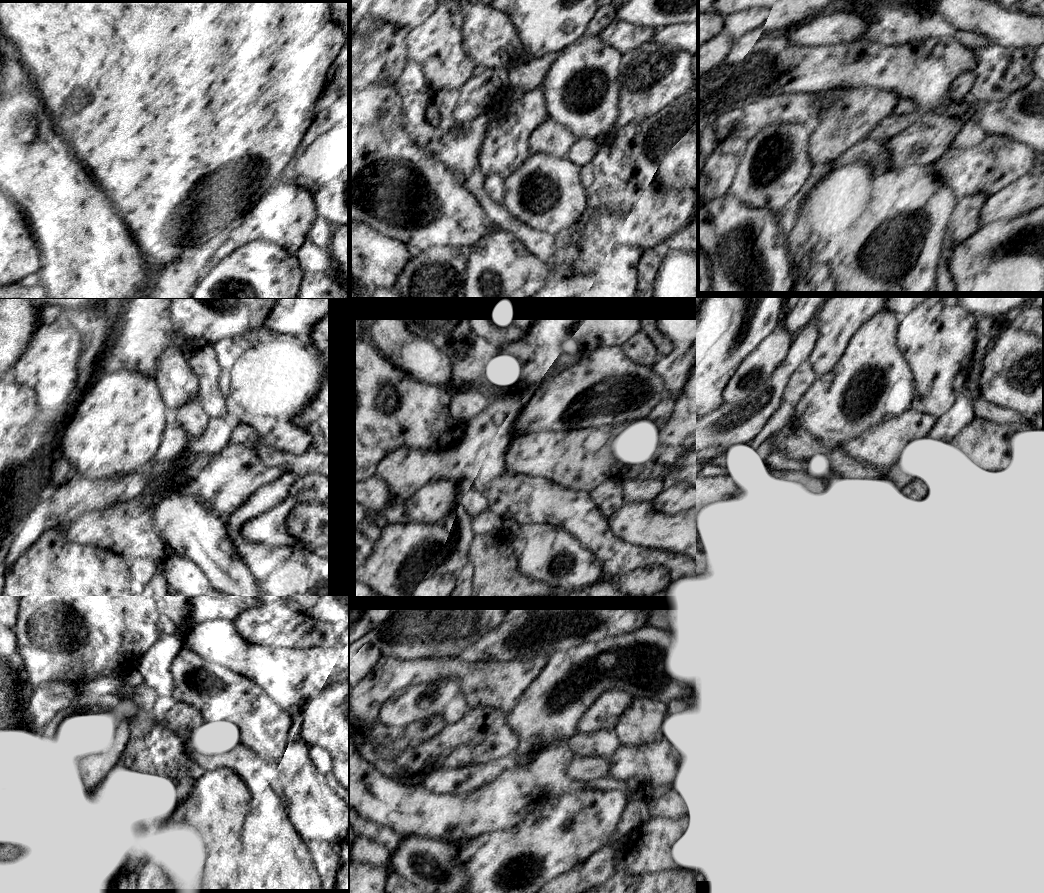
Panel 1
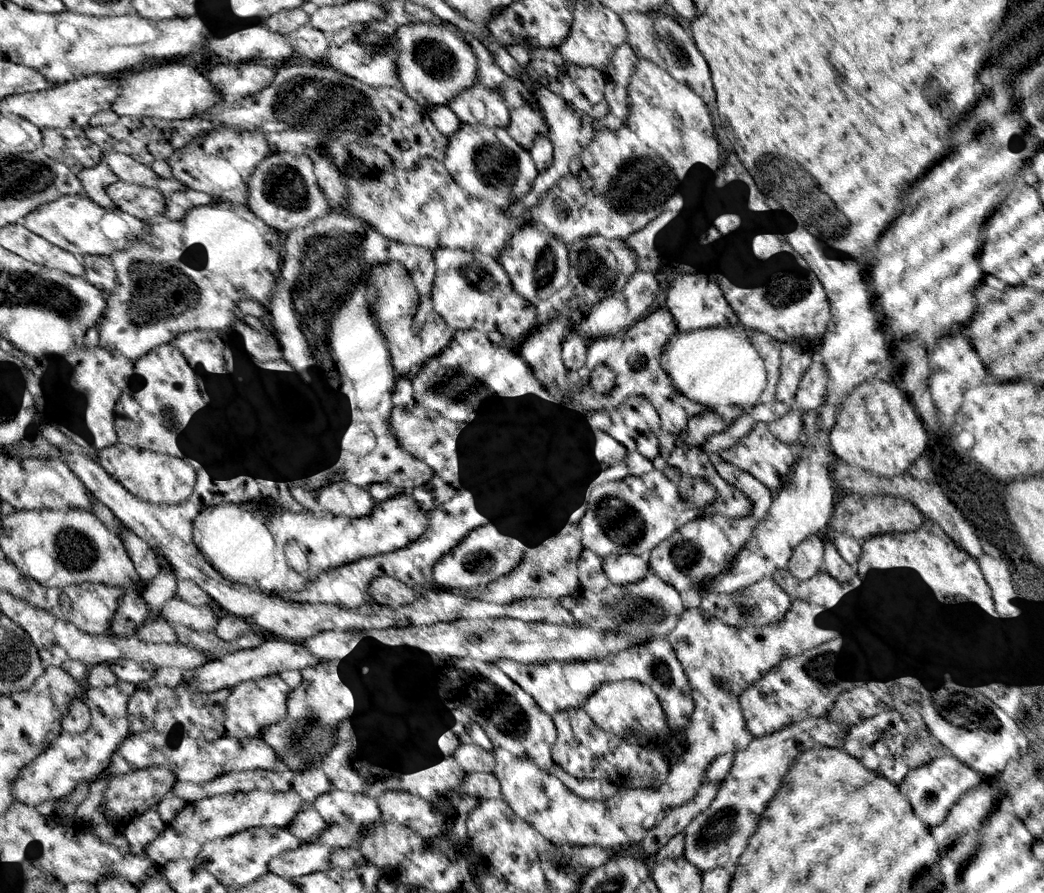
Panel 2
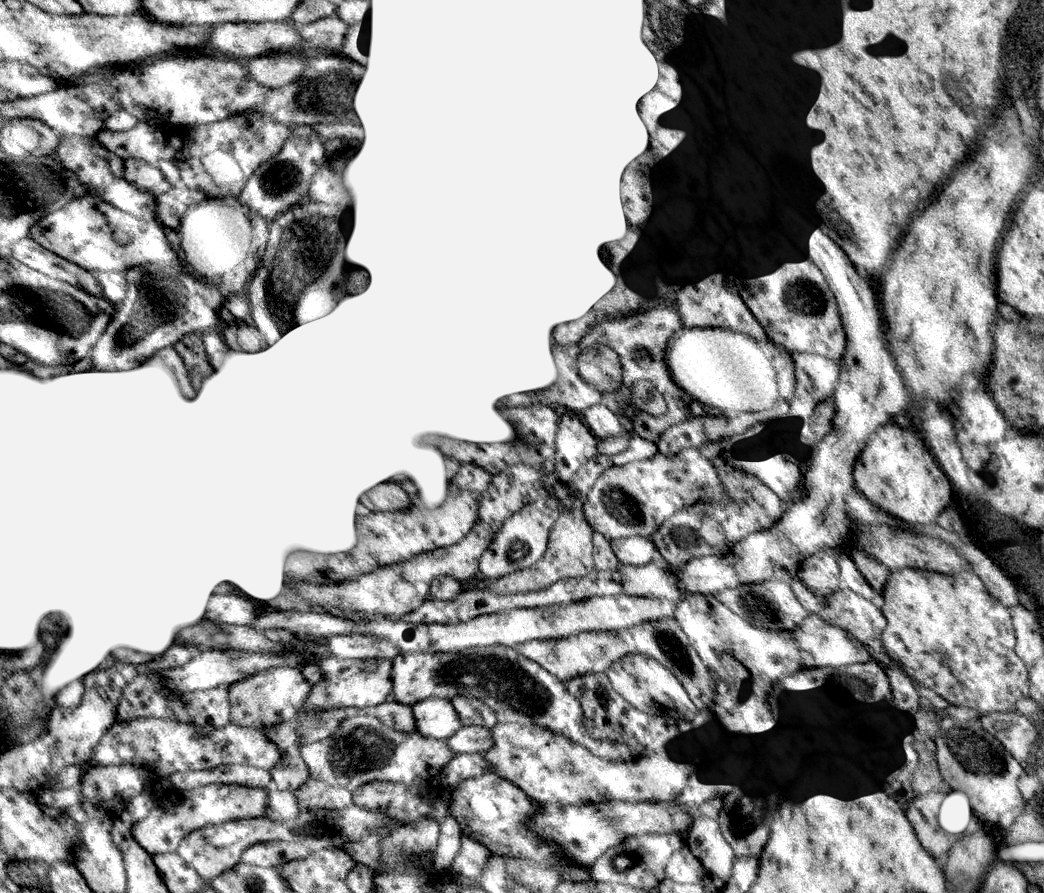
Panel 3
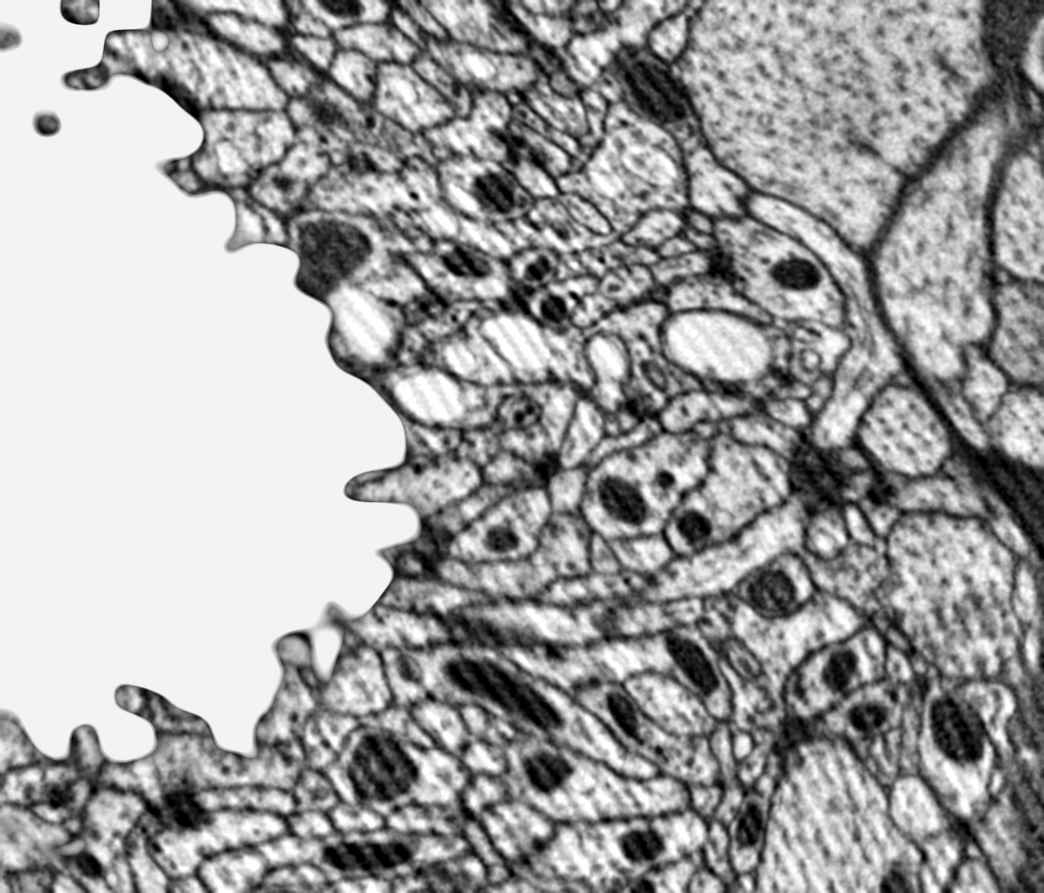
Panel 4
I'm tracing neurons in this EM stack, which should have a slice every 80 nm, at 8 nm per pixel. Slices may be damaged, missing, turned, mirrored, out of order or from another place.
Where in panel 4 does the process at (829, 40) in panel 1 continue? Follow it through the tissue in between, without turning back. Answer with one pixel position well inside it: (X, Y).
(295, 79)

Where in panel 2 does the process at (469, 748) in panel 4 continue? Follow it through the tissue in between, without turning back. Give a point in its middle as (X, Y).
(469, 759)

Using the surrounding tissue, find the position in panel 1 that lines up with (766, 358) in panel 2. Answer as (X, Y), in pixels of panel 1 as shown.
(230, 362)

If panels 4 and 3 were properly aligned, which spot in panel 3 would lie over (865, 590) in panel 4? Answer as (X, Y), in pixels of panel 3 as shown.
(862, 628)

